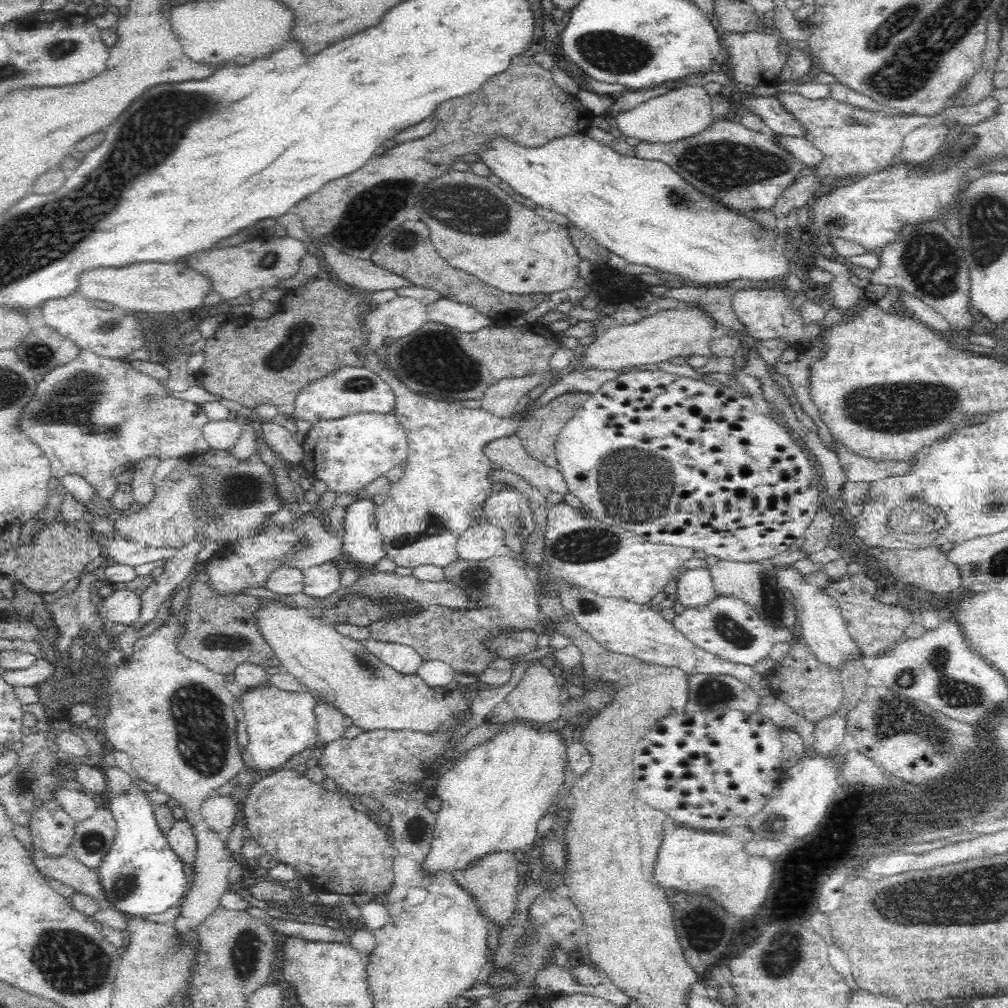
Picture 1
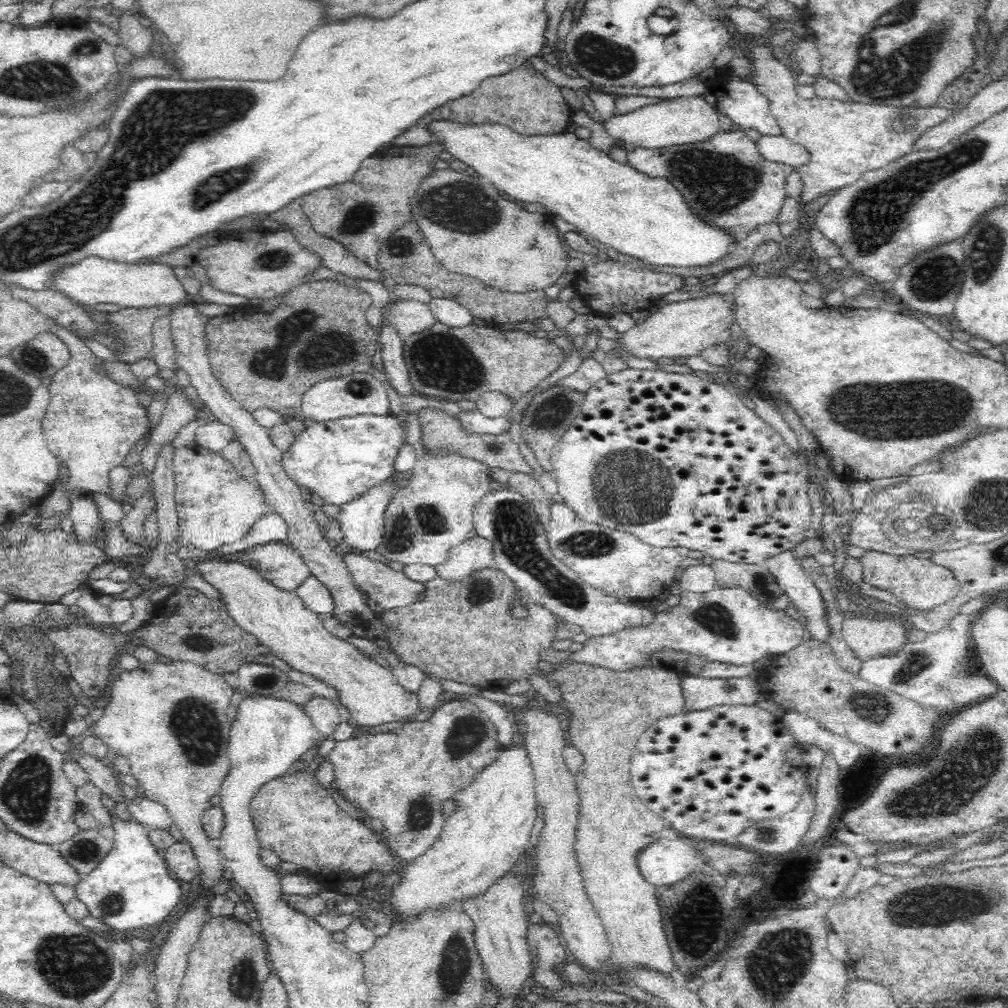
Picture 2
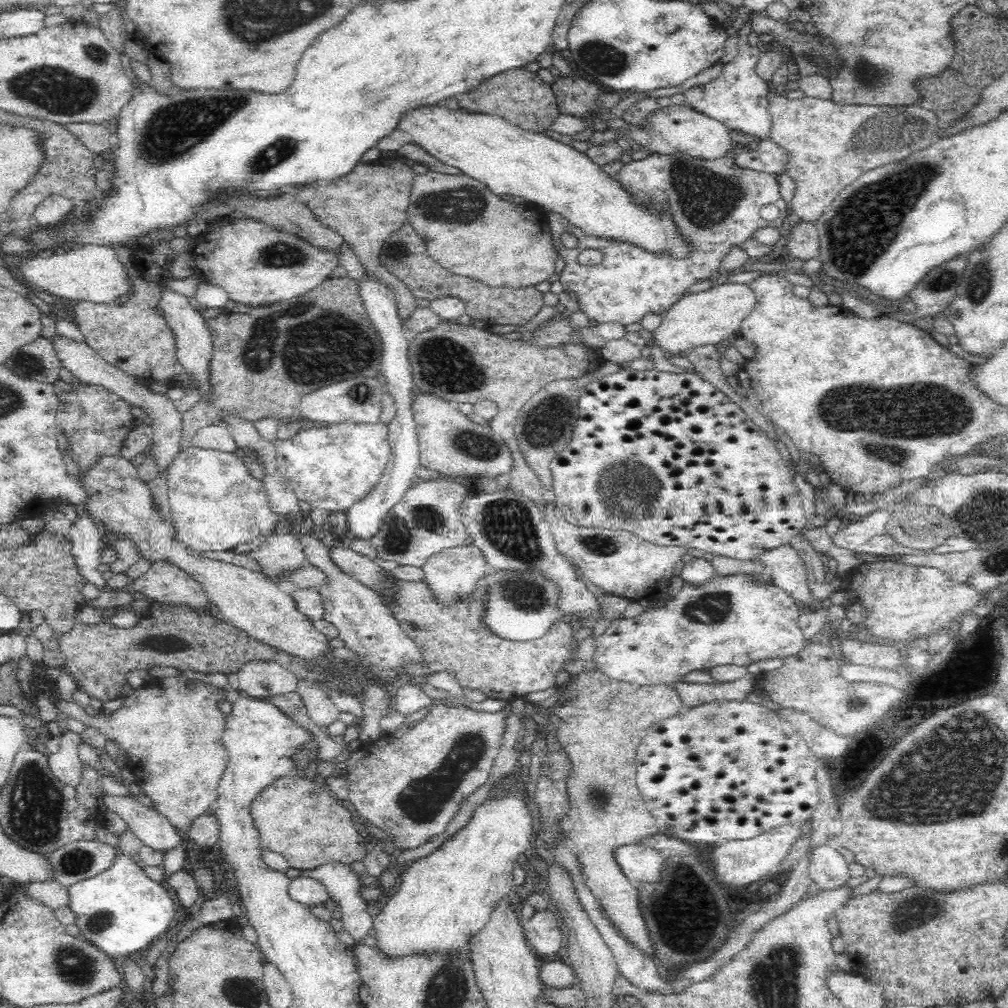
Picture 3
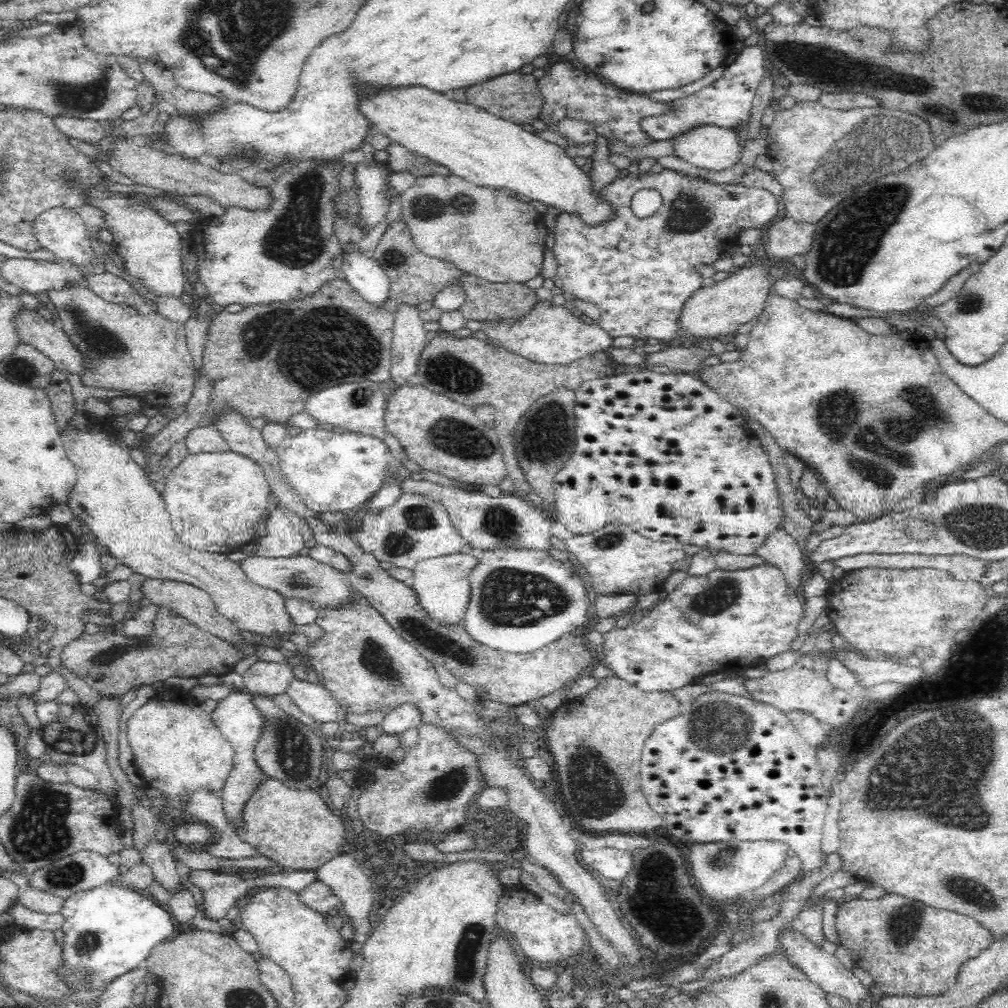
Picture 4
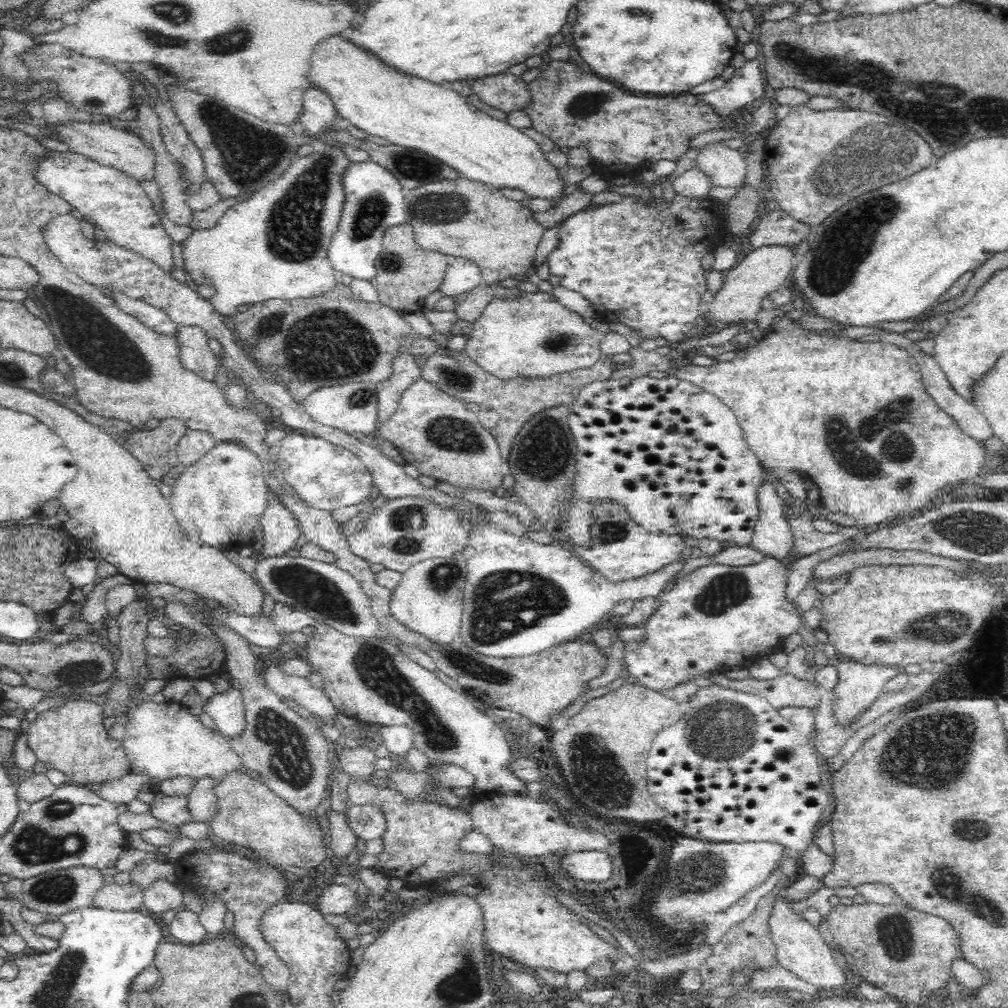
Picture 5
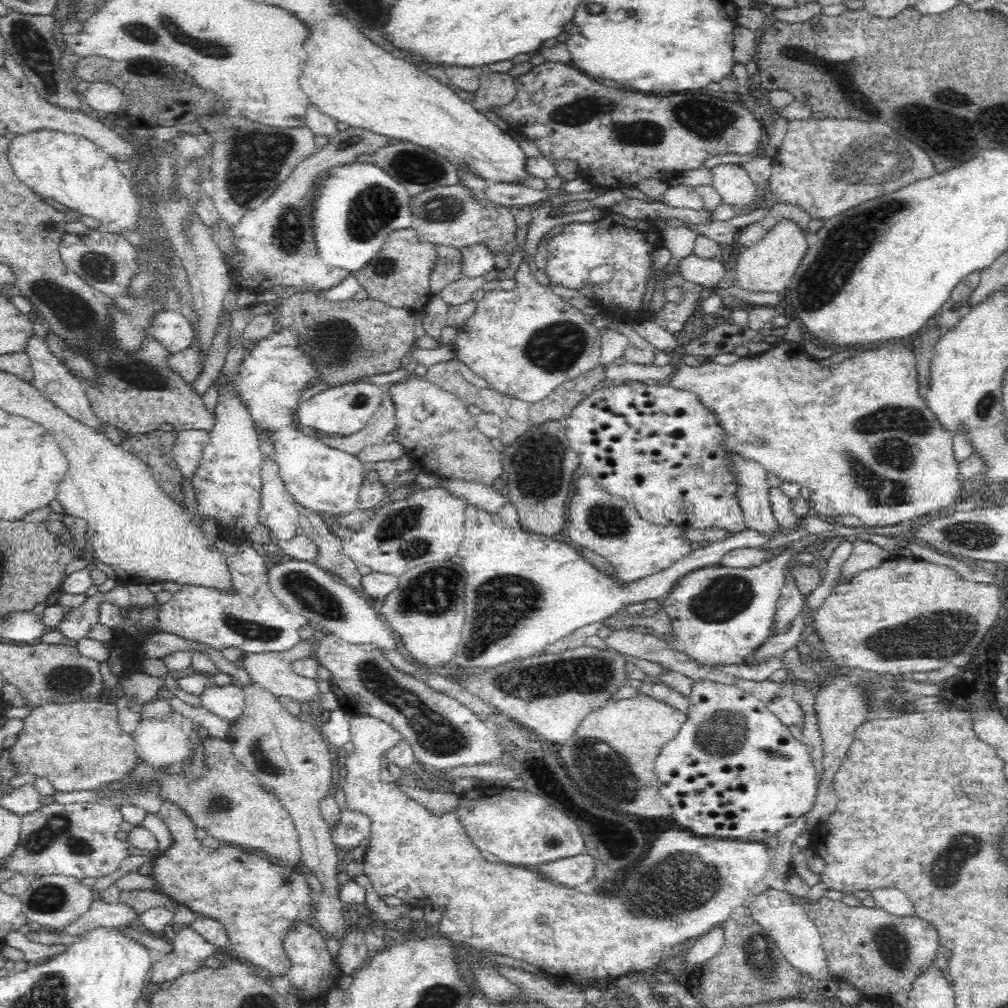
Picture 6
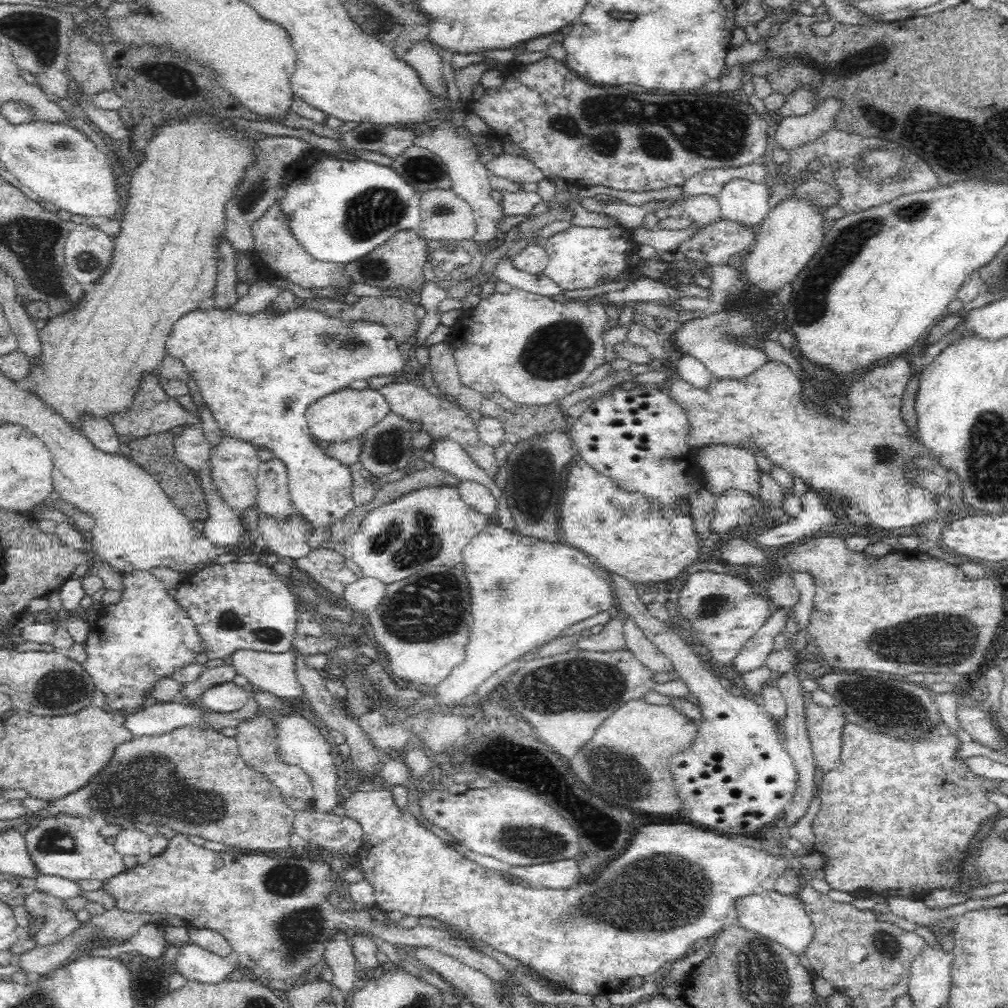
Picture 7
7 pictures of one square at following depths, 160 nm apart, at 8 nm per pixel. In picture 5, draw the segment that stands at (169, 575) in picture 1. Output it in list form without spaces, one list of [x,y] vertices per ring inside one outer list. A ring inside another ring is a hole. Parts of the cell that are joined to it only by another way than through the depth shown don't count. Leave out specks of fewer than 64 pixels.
[[[218,443],[214,451],[184,466],[168,499],[184,538],[221,551],[234,550],[229,543],[253,541],[254,528],[266,511],[270,492],[263,474],[261,460],[253,452],[232,444]]]

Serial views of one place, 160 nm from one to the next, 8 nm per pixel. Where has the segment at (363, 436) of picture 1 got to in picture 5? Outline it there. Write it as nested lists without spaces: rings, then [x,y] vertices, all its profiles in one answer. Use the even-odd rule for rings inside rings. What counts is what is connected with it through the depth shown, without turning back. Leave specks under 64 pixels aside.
[[[290,434],[282,442],[281,447],[278,448],[278,462],[290,486],[308,507],[315,510],[319,509],[331,514],[334,510],[365,502],[368,496],[376,494],[372,473],[368,471],[364,461],[350,449],[338,444],[332,444],[320,436],[310,438]]]

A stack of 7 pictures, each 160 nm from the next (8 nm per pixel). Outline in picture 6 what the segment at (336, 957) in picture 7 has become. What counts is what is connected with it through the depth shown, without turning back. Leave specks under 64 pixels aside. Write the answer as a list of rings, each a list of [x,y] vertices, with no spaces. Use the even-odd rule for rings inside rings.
[[[252,679],[241,689],[245,696],[243,712],[231,723],[226,740],[238,762],[244,764],[261,784],[268,786],[289,812],[299,836],[303,864],[322,884],[322,892],[316,896],[318,905],[314,908],[314,923],[324,936],[334,936],[341,942],[349,929],[341,921],[342,908],[338,900],[338,873],[343,856],[336,852],[329,825],[320,810],[321,800],[335,785],[329,743],[314,720],[307,715],[300,720],[278,701],[276,695]]]

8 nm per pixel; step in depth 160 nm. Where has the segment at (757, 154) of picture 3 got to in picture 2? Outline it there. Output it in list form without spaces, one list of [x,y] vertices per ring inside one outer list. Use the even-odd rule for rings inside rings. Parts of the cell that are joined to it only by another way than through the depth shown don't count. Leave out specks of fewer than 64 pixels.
[[[783,134],[762,136],[756,143],[760,154],[766,159],[780,161],[796,169],[810,162],[810,151],[804,145],[786,138]]]

